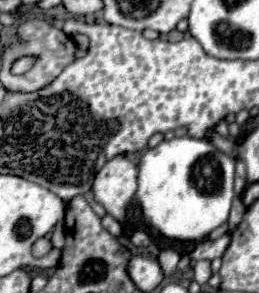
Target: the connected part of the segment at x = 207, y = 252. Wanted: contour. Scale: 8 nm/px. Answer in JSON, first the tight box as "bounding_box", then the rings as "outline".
{"bounding_box":[188,235,230,261],"outline":[[[222,235],[220,239],[216,241],[202,241],[194,247],[194,251],[188,253],[188,257],[192,261],[198,261],[198,259],[216,259],[216,257],[222,257],[226,247],[230,245],[230,235]]]}

